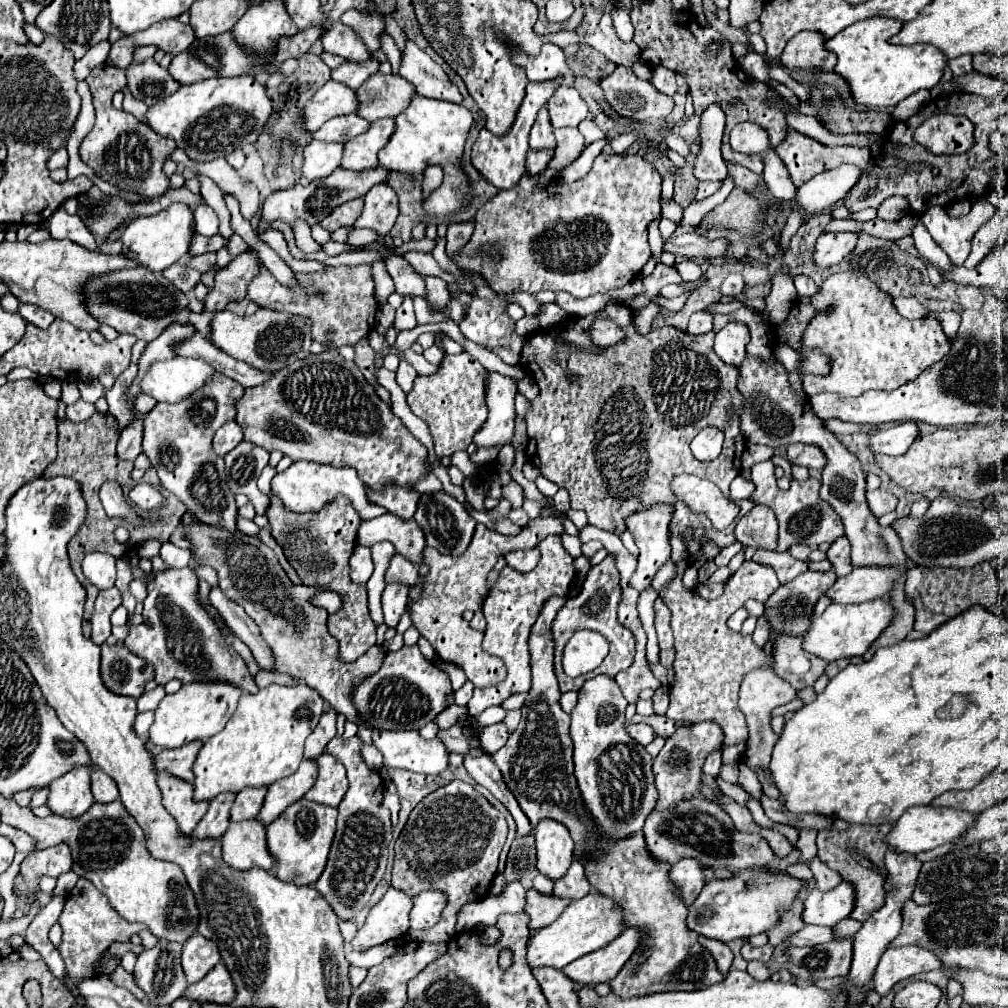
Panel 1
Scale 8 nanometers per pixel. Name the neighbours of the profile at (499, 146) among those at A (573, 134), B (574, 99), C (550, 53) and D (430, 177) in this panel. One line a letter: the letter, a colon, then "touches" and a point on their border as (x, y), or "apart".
A: apart
B: touches (552, 94)
C: touches (546, 80)
D: apart

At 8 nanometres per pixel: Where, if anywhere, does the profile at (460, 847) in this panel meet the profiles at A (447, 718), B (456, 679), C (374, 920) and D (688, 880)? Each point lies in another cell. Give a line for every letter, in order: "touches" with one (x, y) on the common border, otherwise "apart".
A: apart
B: apart
C: touches (401, 891)
D: apart

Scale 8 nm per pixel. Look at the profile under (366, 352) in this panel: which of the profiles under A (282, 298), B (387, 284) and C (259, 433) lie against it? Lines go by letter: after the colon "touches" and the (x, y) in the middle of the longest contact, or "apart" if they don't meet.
A: touches (360, 340)
B: apart
C: touches (362, 373)

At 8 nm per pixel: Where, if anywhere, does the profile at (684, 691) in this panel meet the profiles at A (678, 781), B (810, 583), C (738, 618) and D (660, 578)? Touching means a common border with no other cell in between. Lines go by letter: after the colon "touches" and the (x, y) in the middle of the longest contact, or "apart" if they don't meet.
A: touches (714, 723)
B: touches (773, 593)
C: touches (729, 617)
D: touches (669, 582)

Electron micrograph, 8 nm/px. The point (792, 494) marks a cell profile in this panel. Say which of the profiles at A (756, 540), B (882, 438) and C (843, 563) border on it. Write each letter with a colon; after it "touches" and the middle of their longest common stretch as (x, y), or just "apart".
A: touches (776, 519)
B: apart
C: touches (837, 538)

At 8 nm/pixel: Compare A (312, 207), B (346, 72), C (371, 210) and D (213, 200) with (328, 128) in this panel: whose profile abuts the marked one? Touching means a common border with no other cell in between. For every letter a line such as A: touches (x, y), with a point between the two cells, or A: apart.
A: apart
B: apart
C: apart
D: apart

